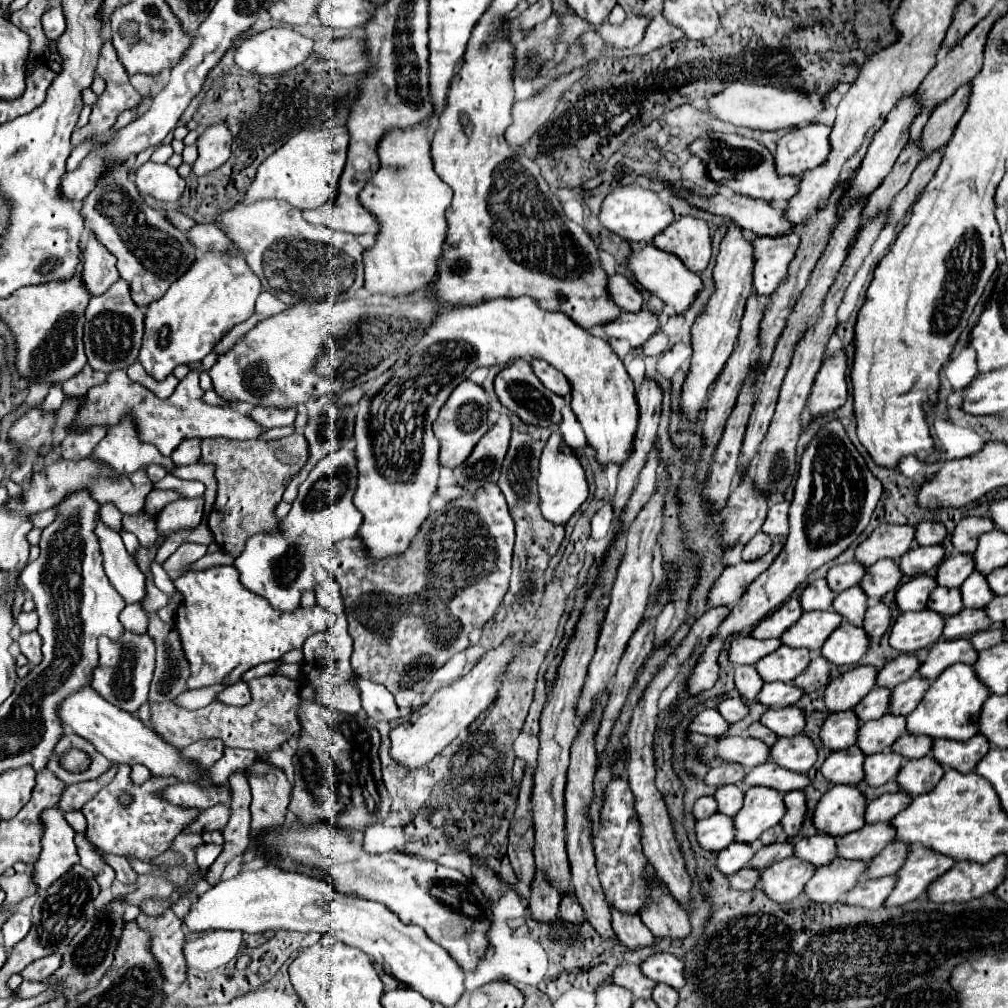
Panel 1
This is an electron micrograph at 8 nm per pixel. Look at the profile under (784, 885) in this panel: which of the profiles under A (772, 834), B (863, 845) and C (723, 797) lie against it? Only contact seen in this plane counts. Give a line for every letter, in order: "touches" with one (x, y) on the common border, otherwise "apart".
A: apart
B: apart
C: apart

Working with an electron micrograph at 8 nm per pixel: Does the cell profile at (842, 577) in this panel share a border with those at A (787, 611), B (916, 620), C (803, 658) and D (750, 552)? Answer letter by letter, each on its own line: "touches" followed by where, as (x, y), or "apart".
A: apart
B: apart
C: apart
D: apart

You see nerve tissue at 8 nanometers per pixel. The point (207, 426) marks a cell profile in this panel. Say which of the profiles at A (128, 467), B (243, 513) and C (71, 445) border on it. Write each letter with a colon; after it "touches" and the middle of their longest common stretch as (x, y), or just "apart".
A: touches (139, 435)
B: touches (231, 438)
C: touches (88, 428)

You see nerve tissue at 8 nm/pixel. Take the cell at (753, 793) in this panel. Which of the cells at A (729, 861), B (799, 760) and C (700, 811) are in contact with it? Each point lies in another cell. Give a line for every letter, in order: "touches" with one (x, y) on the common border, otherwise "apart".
A: touches (742, 842)
B: apart
C: apart

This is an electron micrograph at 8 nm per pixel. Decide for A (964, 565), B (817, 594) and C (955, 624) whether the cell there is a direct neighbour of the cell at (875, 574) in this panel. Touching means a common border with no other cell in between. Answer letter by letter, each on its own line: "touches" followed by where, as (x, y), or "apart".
A: apart
B: apart
C: apart

